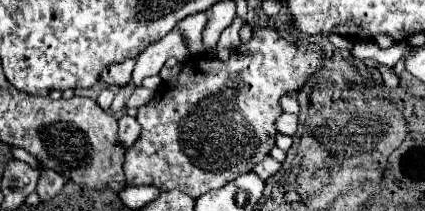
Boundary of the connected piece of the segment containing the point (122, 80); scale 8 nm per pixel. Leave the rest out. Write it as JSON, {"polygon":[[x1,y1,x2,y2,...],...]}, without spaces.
{"polygon":[[129,58,121,64,113,64,107,70,101,72,101,80,107,84,117,84,117,86,125,86,127,82,131,82,131,74,133,74,133,66,135,66,135,58]]}

